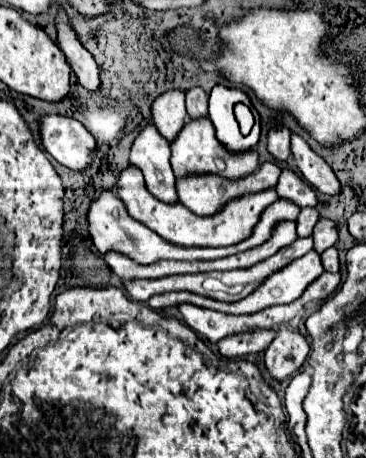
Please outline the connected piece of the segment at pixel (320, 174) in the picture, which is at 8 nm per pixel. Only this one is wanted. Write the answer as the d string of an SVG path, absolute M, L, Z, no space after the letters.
M291 134L291 154L303 178L323 194L339 194L339 180L335 178L329 164L317 156L309 144L299 136Z

